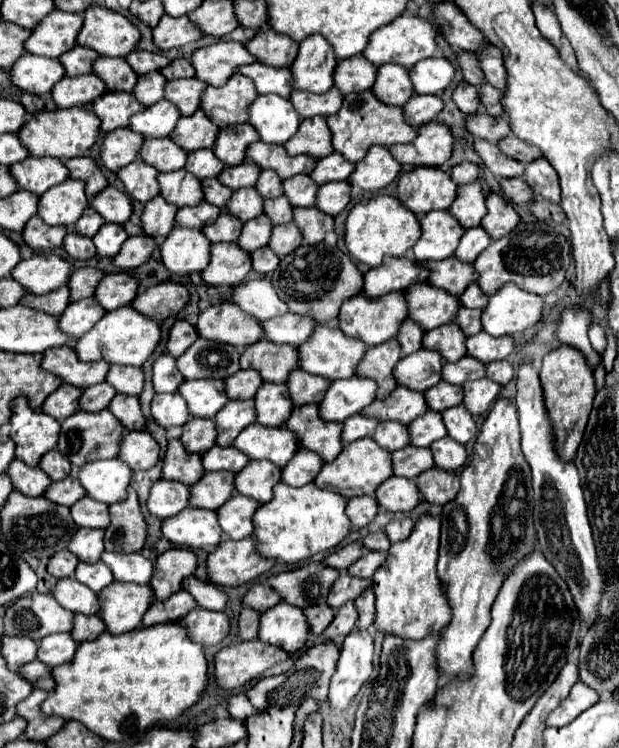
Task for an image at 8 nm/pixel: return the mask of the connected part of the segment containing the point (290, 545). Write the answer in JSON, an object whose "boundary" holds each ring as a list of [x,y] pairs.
{"boundary":[[[278,483],[274,487],[274,499],[260,505],[254,513],[254,537],[258,539],[258,551],[264,557],[278,559],[282,563],[298,563],[336,547],[350,533],[346,503],[346,497],[320,489],[314,483],[298,489]]]}

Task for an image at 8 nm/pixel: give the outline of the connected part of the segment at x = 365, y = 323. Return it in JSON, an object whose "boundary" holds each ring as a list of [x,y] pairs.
{"boundary":[[[394,291],[382,297],[368,297],[366,293],[354,295],[352,299],[348,299],[342,309],[340,309],[340,329],[356,339],[362,339],[366,345],[380,345],[392,337],[396,337],[398,327],[402,325],[402,321],[408,317],[406,315],[408,307],[406,307],[406,297],[402,291]]]}

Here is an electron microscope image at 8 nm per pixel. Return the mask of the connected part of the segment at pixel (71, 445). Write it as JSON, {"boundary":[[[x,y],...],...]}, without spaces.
{"boundary":[[[76,411],[72,417],[62,421],[62,433],[58,441],[58,451],[70,459],[72,465],[84,465],[88,461],[98,461],[98,459],[112,459],[118,457],[120,453],[120,439],[126,429],[122,429],[122,423],[108,411],[100,413],[88,413],[88,411]]]}

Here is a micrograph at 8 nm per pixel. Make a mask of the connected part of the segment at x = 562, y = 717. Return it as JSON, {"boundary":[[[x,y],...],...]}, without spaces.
{"boundary":[[[582,681],[576,683],[568,697],[562,699],[562,703],[548,713],[546,717],[546,725],[548,727],[562,727],[566,723],[570,723],[572,719],[576,719],[582,711],[586,711],[588,707],[592,707],[594,703],[598,703],[598,693],[590,687],[586,687]]]}

